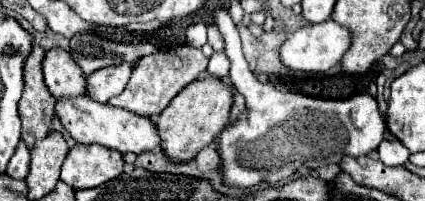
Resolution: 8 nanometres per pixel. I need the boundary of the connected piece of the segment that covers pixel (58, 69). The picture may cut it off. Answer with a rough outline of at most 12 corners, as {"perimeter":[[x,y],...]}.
{"perimeter":[[64,49],[42,61],[54,99],[86,95],[86,77]]}

